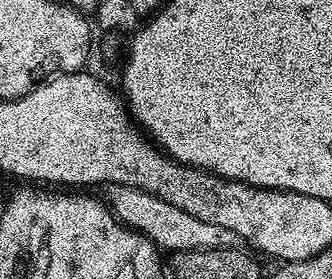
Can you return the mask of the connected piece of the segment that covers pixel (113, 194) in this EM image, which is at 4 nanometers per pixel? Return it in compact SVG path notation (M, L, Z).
M106 185L103 193L106 193L104 196L114 217L122 225L136 229L148 241L152 241L158 250L185 253L189 249L231 249L240 244L241 240L235 235L235 231L219 227L216 223L203 223L203 219L195 219L195 215L187 215L187 211L179 211L179 207L171 207L171 203L147 191L122 185Z

